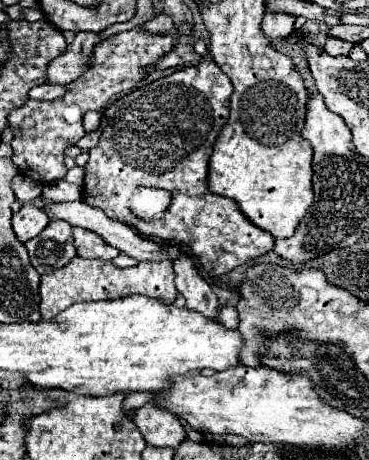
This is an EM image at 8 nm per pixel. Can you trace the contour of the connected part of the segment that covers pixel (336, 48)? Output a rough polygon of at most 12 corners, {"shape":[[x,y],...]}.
{"shape":[[335,37],[327,39],[325,51],[333,57],[349,55],[353,43]]}

